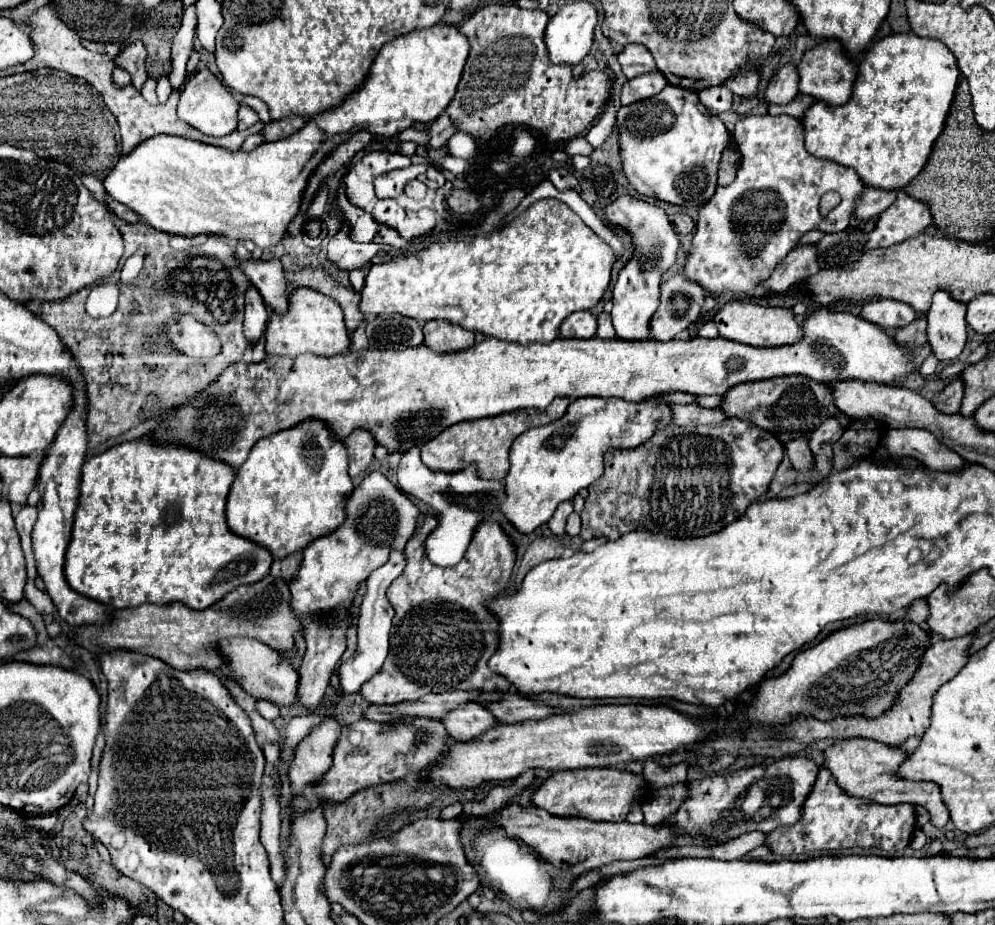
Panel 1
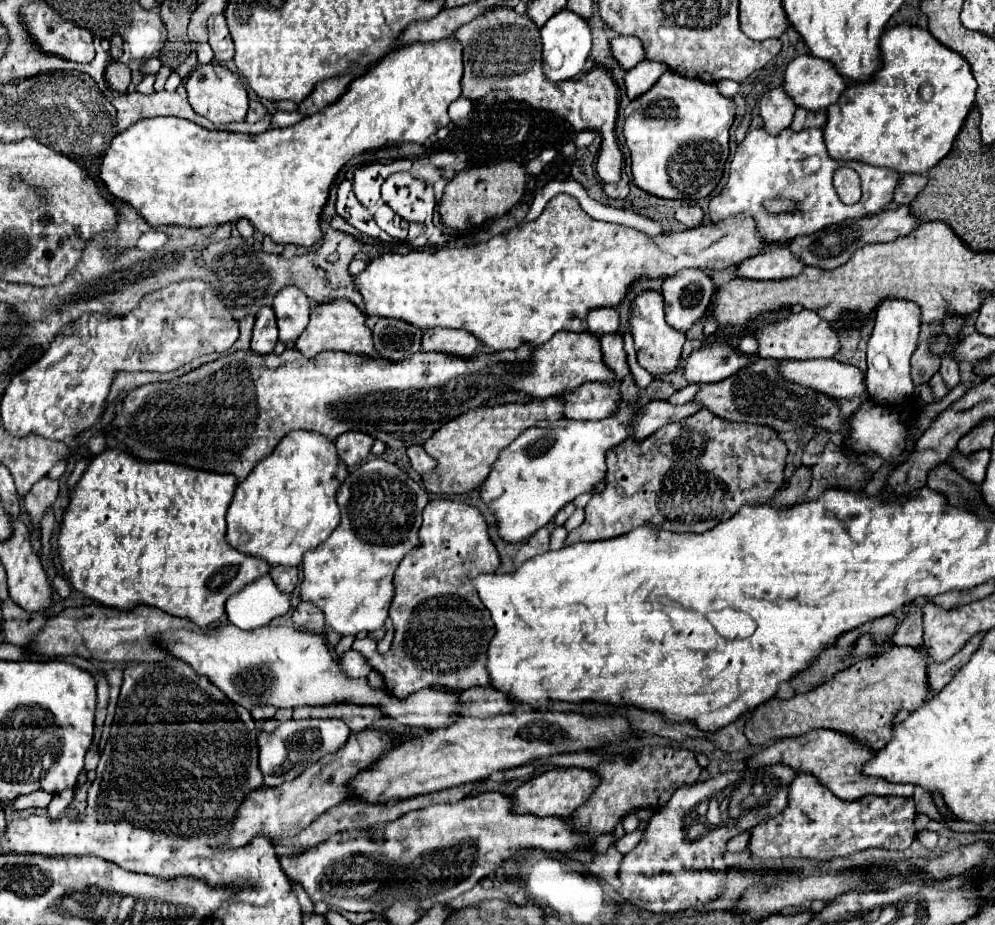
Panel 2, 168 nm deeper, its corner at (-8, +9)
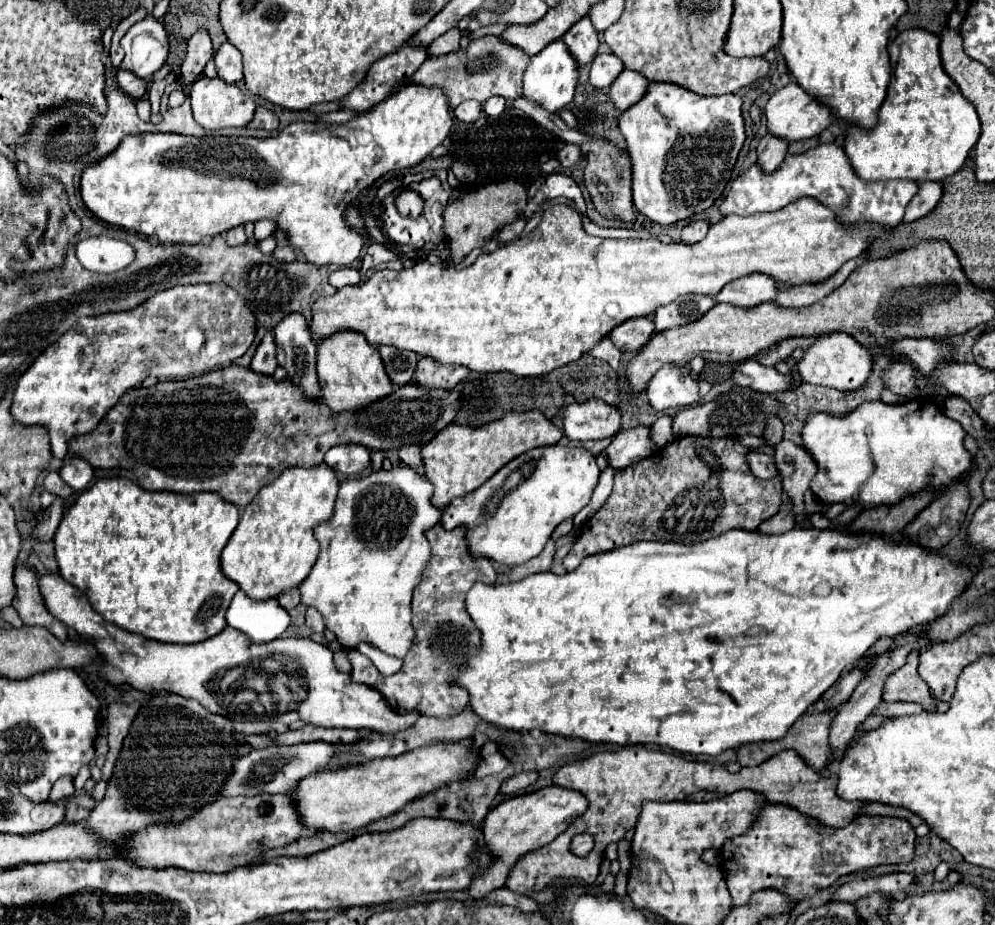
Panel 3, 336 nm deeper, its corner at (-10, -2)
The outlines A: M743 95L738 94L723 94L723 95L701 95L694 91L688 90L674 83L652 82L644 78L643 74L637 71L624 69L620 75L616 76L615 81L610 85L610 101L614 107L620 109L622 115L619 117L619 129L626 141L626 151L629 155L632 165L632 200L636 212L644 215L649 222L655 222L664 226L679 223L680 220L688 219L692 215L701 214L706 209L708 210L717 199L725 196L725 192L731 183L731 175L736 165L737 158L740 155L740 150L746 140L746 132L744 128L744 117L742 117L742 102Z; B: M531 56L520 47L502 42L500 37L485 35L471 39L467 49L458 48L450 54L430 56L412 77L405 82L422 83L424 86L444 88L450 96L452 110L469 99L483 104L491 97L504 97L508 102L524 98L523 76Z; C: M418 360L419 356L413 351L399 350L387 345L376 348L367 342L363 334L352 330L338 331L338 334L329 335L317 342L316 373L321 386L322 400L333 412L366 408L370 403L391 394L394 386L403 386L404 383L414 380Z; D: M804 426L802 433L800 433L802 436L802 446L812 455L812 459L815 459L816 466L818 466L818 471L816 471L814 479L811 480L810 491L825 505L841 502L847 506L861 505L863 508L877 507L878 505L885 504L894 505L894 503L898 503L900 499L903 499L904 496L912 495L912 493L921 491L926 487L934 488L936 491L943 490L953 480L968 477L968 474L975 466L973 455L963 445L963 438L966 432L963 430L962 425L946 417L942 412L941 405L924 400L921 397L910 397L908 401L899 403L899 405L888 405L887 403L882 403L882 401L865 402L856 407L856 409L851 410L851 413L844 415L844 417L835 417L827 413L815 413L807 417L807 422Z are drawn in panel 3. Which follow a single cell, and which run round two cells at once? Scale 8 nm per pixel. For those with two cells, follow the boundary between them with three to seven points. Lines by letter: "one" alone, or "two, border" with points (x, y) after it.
A: two, border (652, 82), (643, 96), (635, 104), (622, 112)
B: one
C: two, border (378, 348), (377, 350), (386, 375), (394, 385)
D: one

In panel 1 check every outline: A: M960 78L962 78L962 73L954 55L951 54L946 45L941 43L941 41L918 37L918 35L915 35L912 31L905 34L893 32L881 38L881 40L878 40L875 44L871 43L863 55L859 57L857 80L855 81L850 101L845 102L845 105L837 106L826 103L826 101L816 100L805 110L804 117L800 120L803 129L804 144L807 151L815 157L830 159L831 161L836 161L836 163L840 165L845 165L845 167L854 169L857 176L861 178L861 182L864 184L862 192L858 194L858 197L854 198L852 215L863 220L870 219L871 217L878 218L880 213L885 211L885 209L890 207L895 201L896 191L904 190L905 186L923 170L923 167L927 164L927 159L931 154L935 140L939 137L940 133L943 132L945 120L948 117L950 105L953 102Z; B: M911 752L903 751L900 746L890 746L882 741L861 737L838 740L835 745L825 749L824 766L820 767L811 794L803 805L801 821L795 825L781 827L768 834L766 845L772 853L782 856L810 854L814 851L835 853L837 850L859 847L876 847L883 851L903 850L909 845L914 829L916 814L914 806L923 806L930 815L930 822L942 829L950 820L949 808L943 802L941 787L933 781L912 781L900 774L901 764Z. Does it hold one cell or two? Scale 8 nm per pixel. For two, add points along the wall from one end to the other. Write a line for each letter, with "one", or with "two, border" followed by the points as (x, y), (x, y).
A: two, border (864, 186), (868, 185), (895, 191)
B: two, border (823, 766), (830, 771), (836, 782), (852, 795), (882, 804), (908, 802), (914, 805)

